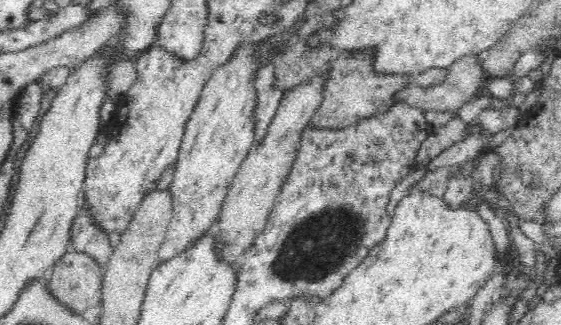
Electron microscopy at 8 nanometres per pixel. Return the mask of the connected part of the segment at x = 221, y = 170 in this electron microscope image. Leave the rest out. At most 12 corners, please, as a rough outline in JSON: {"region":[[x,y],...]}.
{"region":[[239,46],[187,119],[157,267],[218,221],[253,146],[254,68]]}

